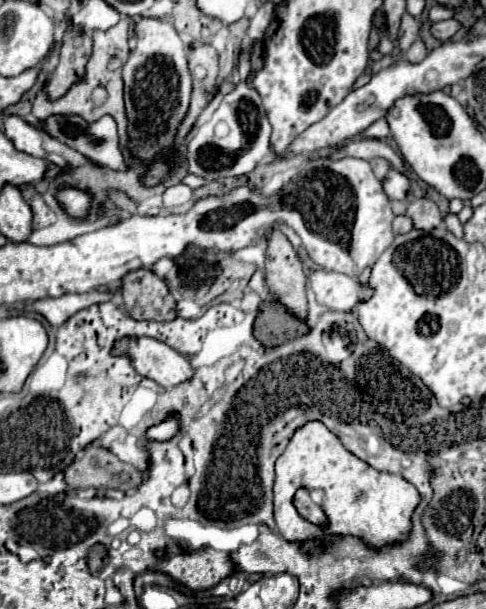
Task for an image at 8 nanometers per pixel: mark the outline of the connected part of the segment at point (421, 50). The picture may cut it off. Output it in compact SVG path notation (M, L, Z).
M417 39L407 51L405 51L405 59L411 61L411 63L419 63L423 61L423 57L427 55L427 49L425 49L425 43L421 39Z

